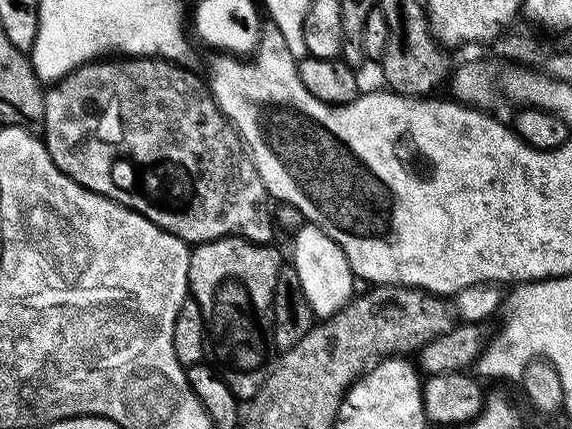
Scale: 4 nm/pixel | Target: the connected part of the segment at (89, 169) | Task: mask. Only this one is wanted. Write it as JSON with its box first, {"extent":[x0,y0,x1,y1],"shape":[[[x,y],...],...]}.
{"extent":[41,57,274,246],"shape":[[[126,57],[125,59],[95,59],[78,69],[74,69],[61,81],[51,84],[45,90],[44,115],[41,124],[46,125],[44,140],[48,155],[52,155],[52,163],[60,167],[64,175],[68,175],[76,183],[83,185],[88,191],[104,195],[140,215],[144,215],[153,225],[176,235],[181,241],[191,246],[202,245],[206,241],[215,241],[221,237],[242,237],[245,241],[253,241],[255,245],[273,242],[274,221],[270,218],[272,198],[267,193],[256,167],[250,164],[250,158],[238,137],[238,131],[226,120],[226,116],[218,109],[213,97],[207,92],[208,85],[186,67],[172,61],[163,61],[160,57]]]}

